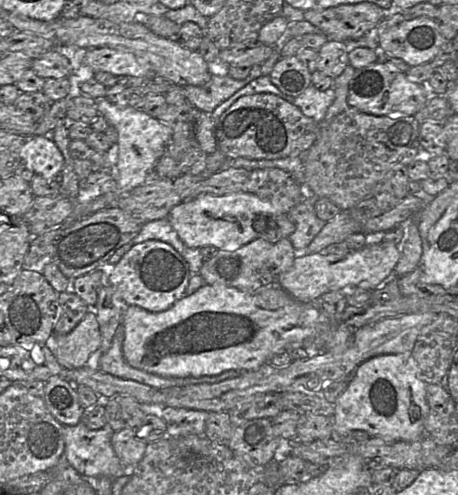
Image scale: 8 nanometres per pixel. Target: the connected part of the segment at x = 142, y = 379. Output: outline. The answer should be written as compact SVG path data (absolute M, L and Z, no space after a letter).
M123 325L113 338L111 347L100 357L99 370L118 378L133 380L157 389L168 389L174 386L184 386L199 383L218 383L226 379L243 375L246 370L228 370L214 376L201 377L162 377L130 366L122 352L124 338Z

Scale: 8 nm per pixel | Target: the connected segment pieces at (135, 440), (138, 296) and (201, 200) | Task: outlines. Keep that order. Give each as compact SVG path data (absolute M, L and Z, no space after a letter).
M124 428L114 431L111 444L119 458L123 474L131 476L143 458L147 443L136 436L136 428Z
M149 239L133 245L108 270L108 283L119 291L128 306L137 306L149 312L161 312L184 297L190 276L189 264L171 244Z
M249 192L224 195L201 193L175 205L167 218L181 240L194 248L212 245L218 250L235 250L260 238L268 226L268 219L276 223L274 229L280 231L281 238L288 238L295 230L295 225L288 219L287 214L278 212L269 200Z

